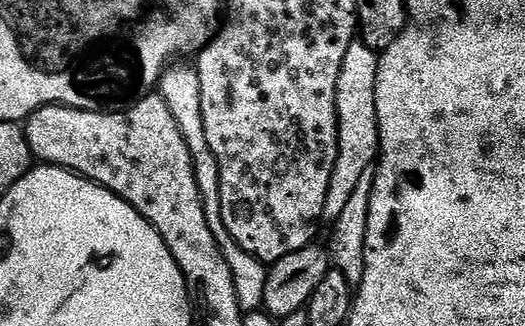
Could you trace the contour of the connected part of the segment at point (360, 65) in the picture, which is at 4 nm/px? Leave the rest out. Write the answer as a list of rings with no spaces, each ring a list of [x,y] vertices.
[[[360,38],[354,39],[351,46],[347,46],[347,54],[343,58],[343,70],[339,70],[339,86],[337,87],[337,157],[335,170],[331,174],[331,182],[327,186],[327,198],[323,202],[321,220],[331,226],[343,214],[348,199],[351,198],[360,176],[376,165],[381,150],[379,138],[379,114],[375,110],[375,82],[379,74],[379,54],[371,50]]]

